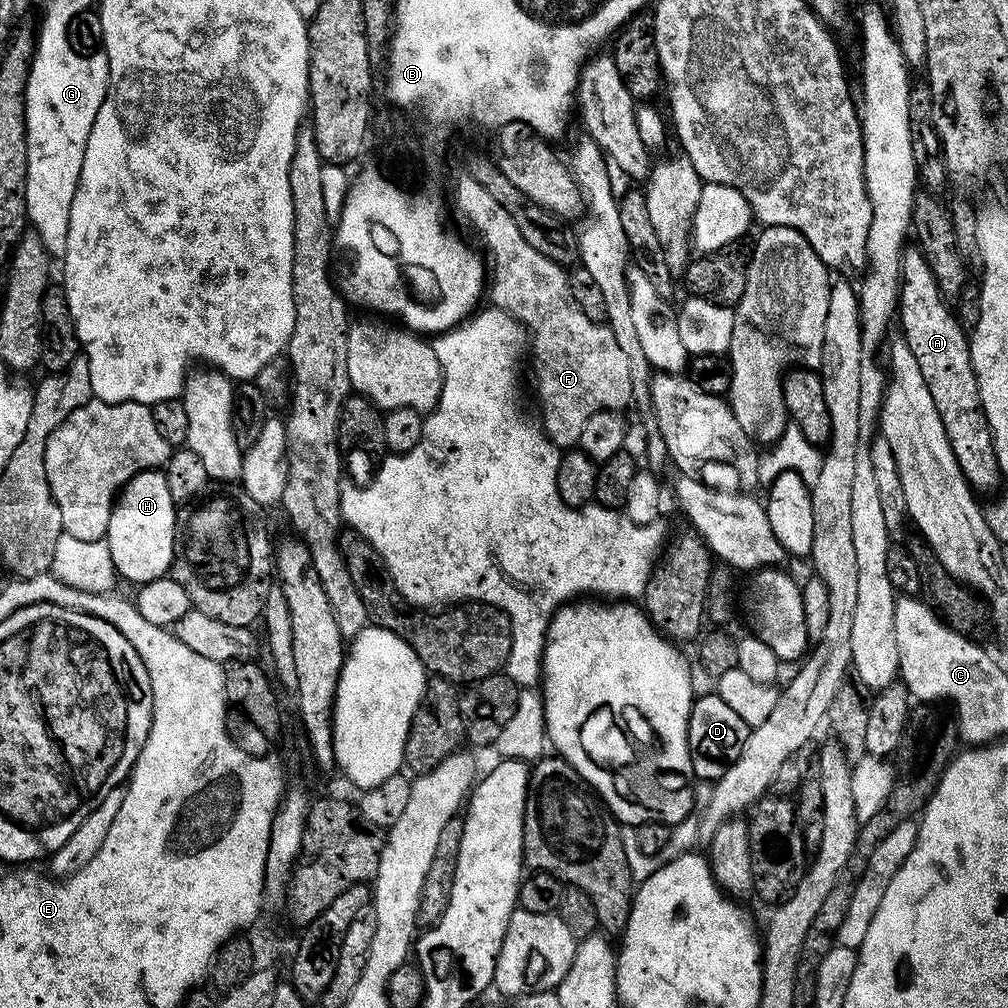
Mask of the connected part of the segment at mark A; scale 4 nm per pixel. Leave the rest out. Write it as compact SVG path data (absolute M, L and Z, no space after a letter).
M912 246L902 256L902 283L898 301L898 324L910 353L918 360L922 377L929 387L950 446L968 485L977 493L992 492L1002 483L998 458L992 441L992 431L980 401L978 382L968 349L969 337L940 295L934 274L919 247Z

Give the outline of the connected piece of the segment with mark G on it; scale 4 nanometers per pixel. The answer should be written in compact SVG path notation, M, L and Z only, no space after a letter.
M38 28L36 40L36 54L32 58L32 66L28 70L28 85L24 91L24 113L26 114L26 142L28 143L28 181L26 182L26 206L32 204L32 210L28 213L28 220L36 226L35 231L45 246L48 247L49 257L62 258L66 254L66 234L70 226L70 202L74 202L74 190L80 181L82 174L82 158L86 154L86 142L90 138L90 126L94 126L94 118L104 101L104 95L108 92L108 55L103 50L92 56L81 56L79 52L70 50L48 49L48 28Z

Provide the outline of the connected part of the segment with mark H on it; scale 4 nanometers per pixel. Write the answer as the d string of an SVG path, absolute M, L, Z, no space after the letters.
M163 471L139 472L125 484L112 506L108 523L108 549L121 581L143 586L167 577L172 564L172 523L176 520L172 491Z

